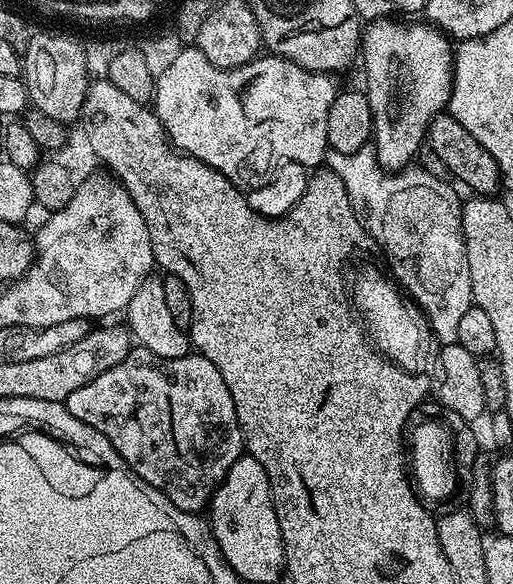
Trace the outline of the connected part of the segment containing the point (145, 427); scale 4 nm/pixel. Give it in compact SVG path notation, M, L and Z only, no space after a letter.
M133 348L122 364L110 368L110 372L102 372L98 380L90 380L90 384L70 392L66 405L82 424L98 428L105 443L116 449L117 456L125 462L121 463L143 485L156 494L164 494L174 508L182 508L191 514L203 511L203 506L205 509L211 503L212 493L218 489L226 472L230 472L234 460L245 453L234 396L230 396L222 372L195 352L181 358L159 358L149 350Z

